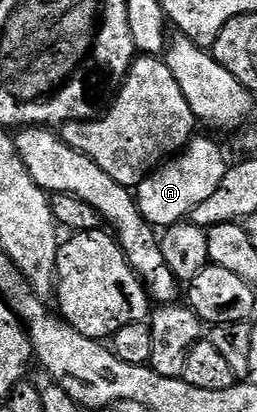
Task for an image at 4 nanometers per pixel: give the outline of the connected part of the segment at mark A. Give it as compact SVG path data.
M197 135L171 160L164 162L135 189L142 217L156 229L164 229L184 220L192 208L217 191L229 168L222 149L211 139Z

